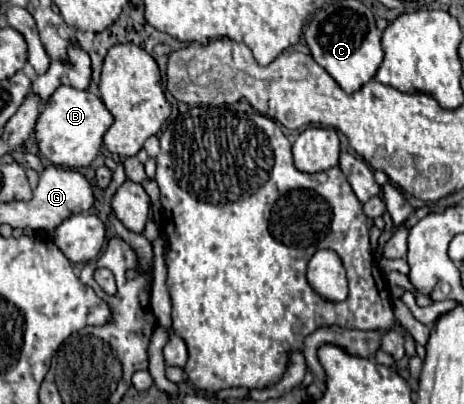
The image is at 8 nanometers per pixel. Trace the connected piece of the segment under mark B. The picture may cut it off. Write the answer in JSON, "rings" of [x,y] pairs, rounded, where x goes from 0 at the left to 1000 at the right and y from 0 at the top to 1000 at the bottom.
{"rings":[[[131,210],[110,235],[97,270],[88,275],[75,314],[75,334],[84,344],[88,379],[114,408],[166,418],[166,413],[188,413],[209,389],[222,359],[222,334],[239,314],[239,304],[244,304],[244,285],[231,275],[218,240],[192,225],[170,225],[170,220]]]}

